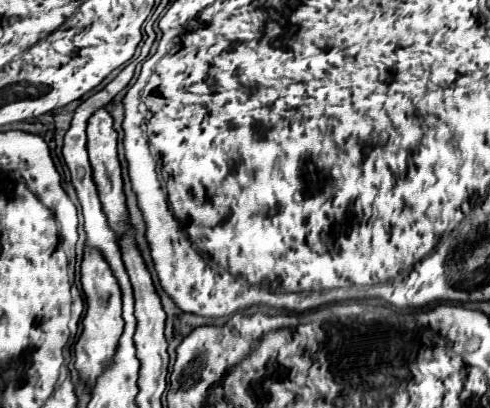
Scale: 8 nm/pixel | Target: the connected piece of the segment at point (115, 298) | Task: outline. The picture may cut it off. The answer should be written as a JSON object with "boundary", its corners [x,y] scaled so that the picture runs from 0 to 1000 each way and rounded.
{"boundary":[[[173,605],[169,640],[165,640],[165,703],[178,728],[178,772],[169,782],[169,816],[153,841],[153,895],[165,924],[178,939],[194,939],[198,924],[210,914],[210,895],[218,880],[231,875],[239,855],[239,831],[251,816],[251,777],[247,777],[247,708],[222,645],[214,640],[210,620],[194,605]]]}

